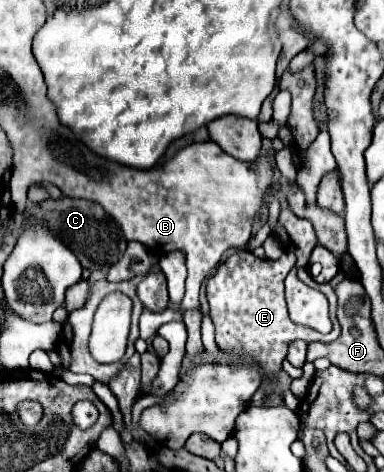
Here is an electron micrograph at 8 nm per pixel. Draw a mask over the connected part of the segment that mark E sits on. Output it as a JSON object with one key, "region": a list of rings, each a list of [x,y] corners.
{"region":[[[236,250],[228,256],[206,282],[206,296],[210,302],[210,318],[216,326],[218,346],[238,358],[250,356],[262,370],[262,374],[274,382],[278,378],[282,360],[286,358],[288,344],[292,340],[320,340],[332,342],[340,336],[340,324],[336,317],[337,296],[330,284],[318,284],[306,270],[300,270],[300,278],[326,294],[329,302],[329,315],[334,328],[330,334],[320,334],[312,328],[298,326],[288,318],[288,308],[284,300],[284,258],[280,260],[260,260],[250,250]]]}

